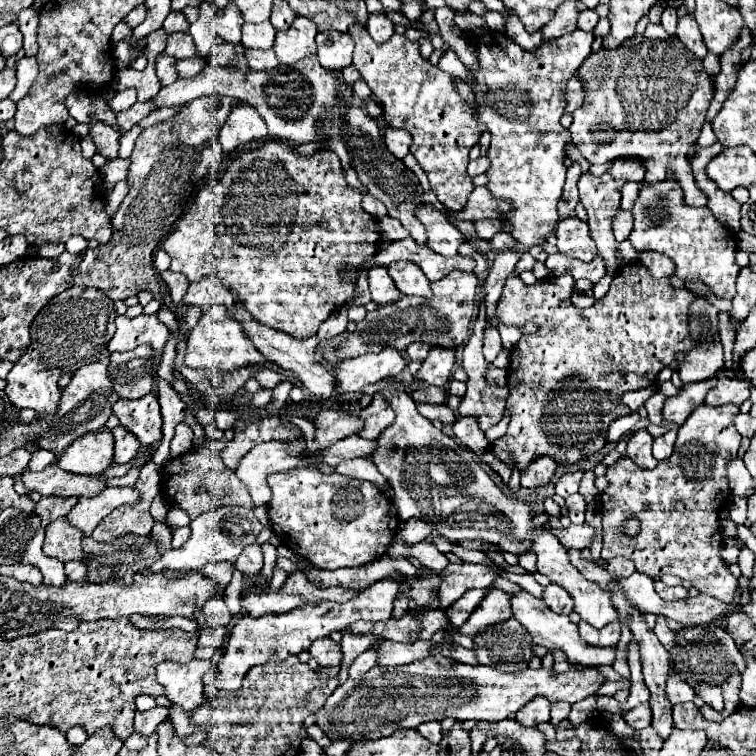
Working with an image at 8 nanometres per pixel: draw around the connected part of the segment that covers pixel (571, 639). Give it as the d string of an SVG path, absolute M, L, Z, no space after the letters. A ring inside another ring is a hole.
M520 588L518 594L510 594L510 604L512 604L512 614L514 618L528 630L528 634L532 636L532 640L548 650L564 650L568 660L572 664L588 664L588 666L602 666L602 664L612 664L614 662L614 648L598 648L598 646L590 646L588 642L584 642L578 634L578 626L574 622L570 622L568 616L564 614L554 614L540 598L528 594L524 588Z

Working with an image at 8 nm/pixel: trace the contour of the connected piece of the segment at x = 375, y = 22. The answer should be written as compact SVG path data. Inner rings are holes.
M376 12L376 14L370 14L370 20L366 24L370 36L374 38L374 42L388 42L390 36L394 36L394 24L388 16Z

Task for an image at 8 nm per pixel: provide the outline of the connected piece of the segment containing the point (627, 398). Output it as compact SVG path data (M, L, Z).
M650 386L650 388L638 390L638 392L622 394L622 396L620 396L620 400L622 400L622 404L630 406L632 410L638 410L638 408L640 408L640 406L646 402L646 398L650 398L650 394L654 394L654 392L656 392L656 388L654 388L654 386Z

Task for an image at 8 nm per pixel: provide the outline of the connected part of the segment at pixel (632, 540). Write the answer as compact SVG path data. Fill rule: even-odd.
M732 404L698 406L678 428L674 454L666 458L666 462L658 462L654 470L638 468L628 456L622 456L608 466L604 474L608 486L600 494L604 560L626 556L636 564L638 572L652 578L660 578L662 574L680 576L702 594L722 602L734 600L738 580L720 558L724 538L720 532L718 512L730 498L724 466L736 456L740 446L742 436L732 422L738 412L738 406ZM630 518L640 522L636 536L628 536L620 530Z

